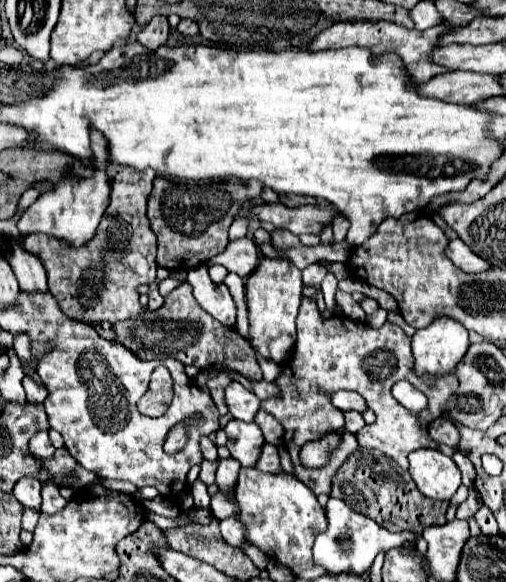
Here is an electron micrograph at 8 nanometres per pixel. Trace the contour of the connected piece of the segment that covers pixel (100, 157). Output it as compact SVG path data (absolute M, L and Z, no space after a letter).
M92 131L92 151L94 151L94 163L92 167L96 169L94 177L90 179L76 179L76 181L66 181L62 179L62 183L54 185L54 191L44 193L36 199L36 203L32 203L20 217L20 221L16 223L20 233L46 233L56 237L58 241L68 243L70 247L78 249L84 243L88 243L92 239L92 235L96 233L96 227L108 207L110 201L110 177L106 173L106 167L110 163L106 163L106 139L102 139L102 135L98 135L98 131Z

